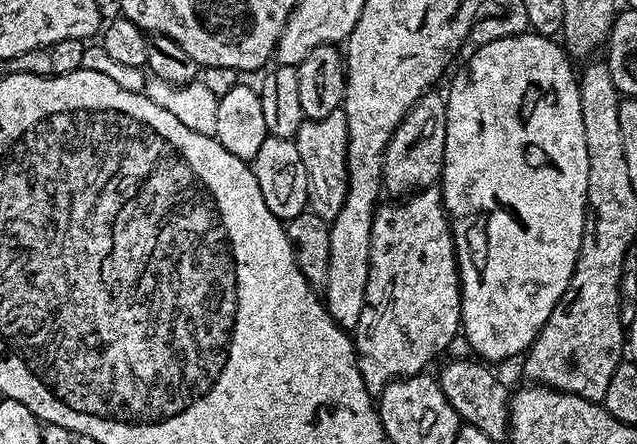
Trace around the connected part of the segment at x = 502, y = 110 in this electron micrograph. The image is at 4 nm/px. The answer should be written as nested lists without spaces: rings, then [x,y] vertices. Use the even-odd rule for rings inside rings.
[[[530,30],[518,36],[499,38],[490,44],[480,45],[476,51],[477,53],[470,58],[469,65],[454,78],[453,85],[450,86],[449,92],[447,91],[447,146],[445,147],[445,161],[443,162],[443,170],[441,171],[439,191],[445,205],[445,210],[449,213],[449,225],[453,227],[453,241],[455,242],[455,250],[457,251],[457,269],[459,270],[459,278],[461,279],[461,326],[463,329],[463,340],[465,336],[466,342],[478,352],[474,353],[476,353],[482,361],[500,362],[507,359],[508,356],[519,356],[528,352],[531,345],[535,342],[539,330],[543,330],[547,318],[551,318],[551,310],[555,310],[559,298],[563,298],[563,290],[567,290],[567,282],[571,282],[573,271],[575,270],[575,262],[579,258],[579,250],[583,242],[583,234],[585,233],[585,208],[589,205],[587,202],[589,155],[587,154],[587,138],[583,138],[583,114],[581,113],[581,89],[579,87],[579,80],[575,75],[575,68],[573,72],[572,66],[569,65],[571,60],[567,55],[566,49],[562,47],[556,39],[538,35],[536,32]]]

